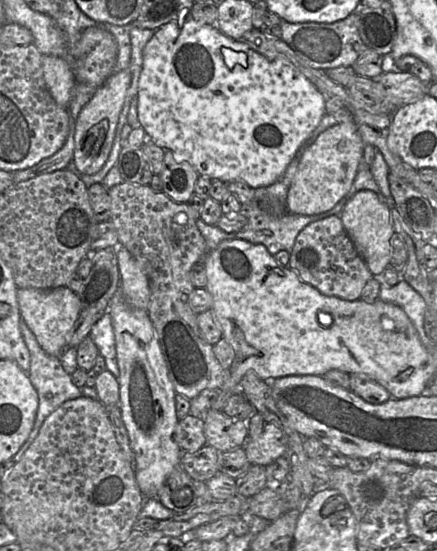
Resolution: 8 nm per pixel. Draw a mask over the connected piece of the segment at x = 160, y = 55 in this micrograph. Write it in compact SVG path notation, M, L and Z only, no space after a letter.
M192 17L177 18L155 30L142 52L142 69L138 81L137 117L148 137L165 150L180 153L189 158L200 175L223 181L244 182L253 189L269 186L279 180L299 147L317 128L325 110L325 96L289 61L268 58L252 50L245 42L224 35L216 25L198 22Z

